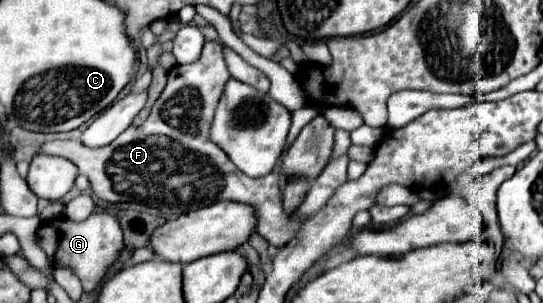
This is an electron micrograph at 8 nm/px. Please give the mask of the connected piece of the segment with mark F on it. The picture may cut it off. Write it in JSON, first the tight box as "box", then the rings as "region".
{"box":[40,43,350,247],"region":[[[206,43],[198,61],[176,65],[168,71],[168,85],[140,127],[130,125],[104,149],[88,149],[80,141],[48,141],[42,145],[40,153],[60,155],[76,163],[78,173],[90,179],[94,195],[106,203],[134,201],[154,207],[168,217],[178,217],[182,213],[214,205],[216,201],[252,205],[256,217],[256,233],[262,235],[268,243],[282,247],[296,235],[300,223],[322,209],[334,189],[346,181],[346,167],[350,159],[344,155],[336,157],[336,161],[330,161],[314,179],[312,189],[306,193],[300,209],[292,217],[286,217],[282,209],[278,173],[270,173],[258,179],[246,177],[210,139],[212,117],[228,79],[230,71],[224,61],[224,45]]]}

